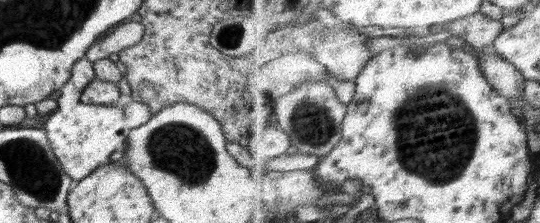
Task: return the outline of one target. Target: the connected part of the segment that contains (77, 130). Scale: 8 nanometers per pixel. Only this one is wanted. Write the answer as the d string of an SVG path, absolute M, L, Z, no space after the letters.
M82 101L76 106L57 104L42 127L62 170L68 178L77 181L86 178L96 168L109 164L110 156L124 144L131 131L126 124L125 112L120 103L84 104Z

